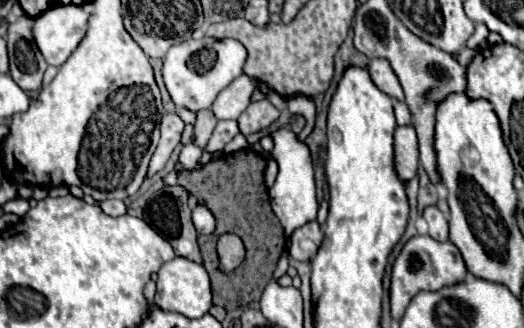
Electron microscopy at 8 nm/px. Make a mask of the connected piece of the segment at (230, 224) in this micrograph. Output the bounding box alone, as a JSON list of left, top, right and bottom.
[177,148,285,310]

